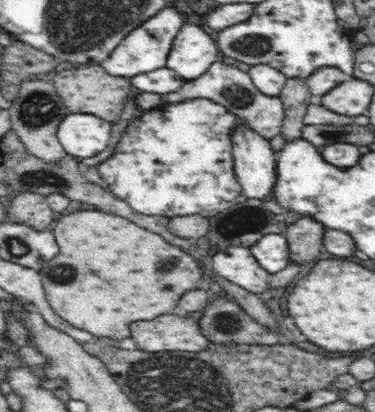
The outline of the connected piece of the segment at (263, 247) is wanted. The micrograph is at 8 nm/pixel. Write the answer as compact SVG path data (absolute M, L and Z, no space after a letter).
M283 232L281 235L263 235L249 250L257 258L259 265L270 274L281 271L289 265L289 244Z

